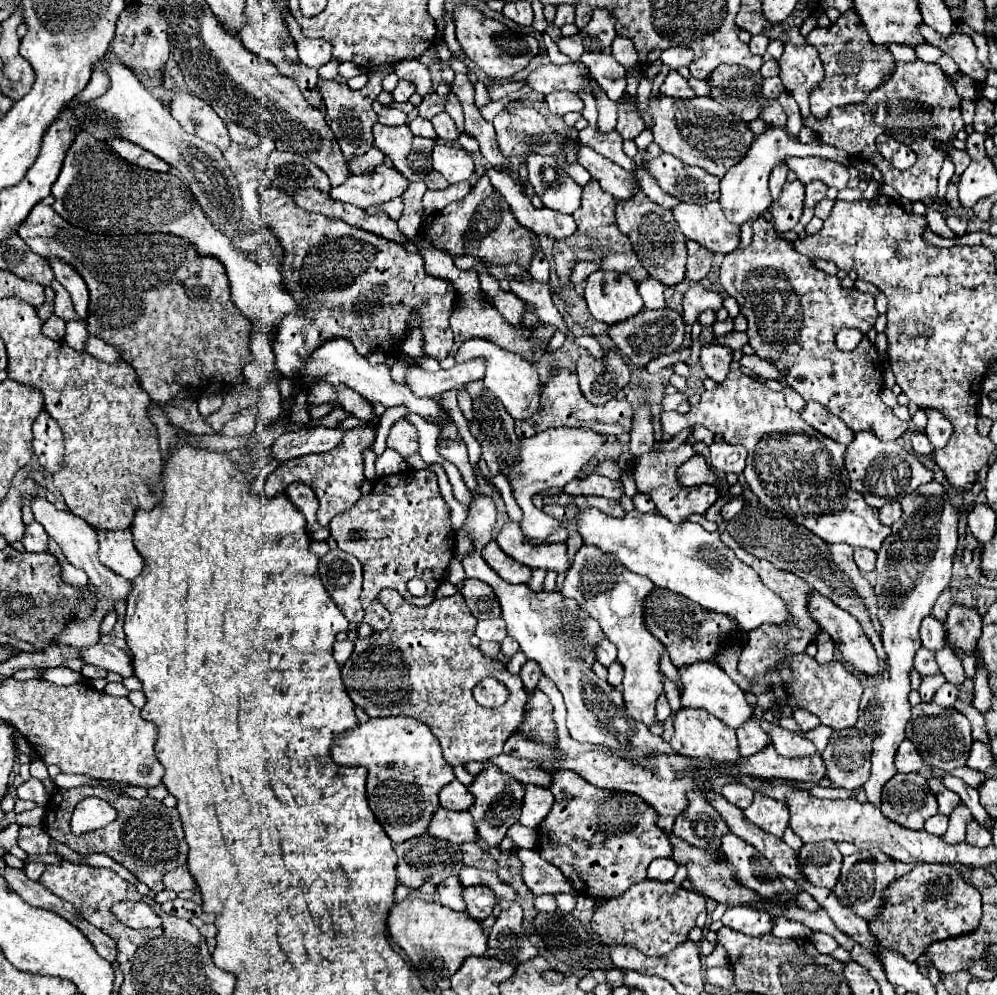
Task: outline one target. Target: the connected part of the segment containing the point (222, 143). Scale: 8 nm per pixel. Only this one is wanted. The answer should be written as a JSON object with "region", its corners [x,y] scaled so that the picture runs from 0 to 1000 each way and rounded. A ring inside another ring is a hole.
{"region":[[[176,87],[170,110],[188,134],[194,134],[204,142],[218,146],[222,152],[232,144],[226,124],[218,118],[210,104],[196,97],[194,93]]]}

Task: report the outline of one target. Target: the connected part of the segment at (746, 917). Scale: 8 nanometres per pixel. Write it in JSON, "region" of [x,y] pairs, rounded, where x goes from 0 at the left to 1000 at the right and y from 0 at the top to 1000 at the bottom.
{"region":[[[747,910],[731,912],[723,926],[727,932],[733,932],[737,936],[743,936],[743,938],[755,940],[755,942],[769,940],[773,936],[773,930],[775,930],[771,918],[763,918],[759,914],[747,912]]]}

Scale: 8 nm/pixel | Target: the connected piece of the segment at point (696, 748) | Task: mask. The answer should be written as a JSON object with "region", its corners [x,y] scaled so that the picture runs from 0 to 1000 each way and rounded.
{"region":[[[683,711],[683,713],[673,721],[673,725],[675,725],[675,731],[677,731],[677,737],[675,737],[675,741],[673,741],[673,751],[675,751],[681,759],[699,761],[699,763],[713,761],[713,763],[717,763],[717,765],[737,765],[737,763],[741,761],[737,733],[725,729],[725,725],[721,725],[719,721],[713,721],[713,717],[709,717],[707,713]]]}

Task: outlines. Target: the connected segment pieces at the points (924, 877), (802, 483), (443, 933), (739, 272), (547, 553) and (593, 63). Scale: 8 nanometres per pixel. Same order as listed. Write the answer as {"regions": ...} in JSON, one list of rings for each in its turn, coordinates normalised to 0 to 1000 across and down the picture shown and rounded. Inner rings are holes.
{"regions":[[[[922,867],[910,879],[894,887],[894,893],[890,893],[890,914],[886,914],[878,926],[872,926],[872,934],[888,954],[904,958],[910,966],[920,966],[932,948],[978,934],[982,922],[984,899],[976,889],[962,881],[962,875],[952,869]],[[942,889],[950,889],[950,895],[940,897],[938,891]]],[[[733,373],[725,385],[719,387],[717,393],[707,393],[703,397],[703,405],[695,409],[689,417],[683,417],[679,413],[667,413],[663,417],[663,427],[667,435],[677,438],[691,427],[707,427],[715,435],[725,437],[731,445],[743,445],[749,451],[749,469],[745,473],[749,487],[753,493],[767,506],[767,510],[781,514],[793,524],[807,528],[811,534],[815,534],[819,540],[823,540],[829,546],[852,546],[854,550],[872,550],[882,554],[884,544],[892,538],[892,530],[882,526],[880,512],[872,510],[864,495],[854,493],[850,473],[846,471],[846,455],[848,449],[834,443],[831,439],[825,439],[823,435],[817,435],[801,415],[793,413],[787,405],[785,395],[777,395],[769,391],[767,387],[759,385],[755,379]]],[[[408,902],[402,908],[396,908],[388,920],[388,936],[392,944],[408,958],[418,976],[430,984],[452,982],[464,964],[472,960],[486,960],[488,956],[488,938],[482,928],[470,918],[460,918],[440,910],[438,906],[424,906],[418,902]]],[[[767,220],[755,224],[753,246],[727,256],[721,284],[729,296],[739,301],[751,325],[749,337],[757,357],[777,367],[787,385],[807,403],[821,403],[858,435],[876,433],[884,443],[900,443],[910,433],[910,425],[900,421],[882,399],[886,367],[870,339],[882,315],[872,294],[844,288],[840,276],[825,274],[809,258],[797,254]],[[848,329],[866,333],[864,345],[850,355],[842,353],[838,345],[838,337]]],[[[511,524],[498,538],[498,548],[517,564],[533,570],[533,572],[547,572],[547,574],[559,574],[567,576],[571,570],[569,562],[569,548],[567,546],[541,546],[535,548],[531,546],[523,532],[521,526]]],[[[585,53],[583,63],[591,69],[593,77],[607,89],[607,93],[619,102],[627,93],[627,69],[617,61],[615,55],[607,53]]]]}

